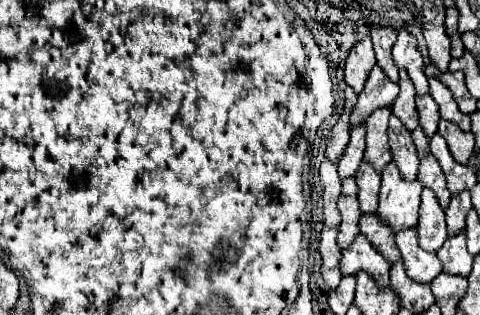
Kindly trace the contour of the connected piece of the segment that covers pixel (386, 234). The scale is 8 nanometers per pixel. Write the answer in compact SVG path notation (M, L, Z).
M366 213L360 217L360 233L364 233L390 263L400 259L400 251L396 247L396 231L384 223L378 213Z

